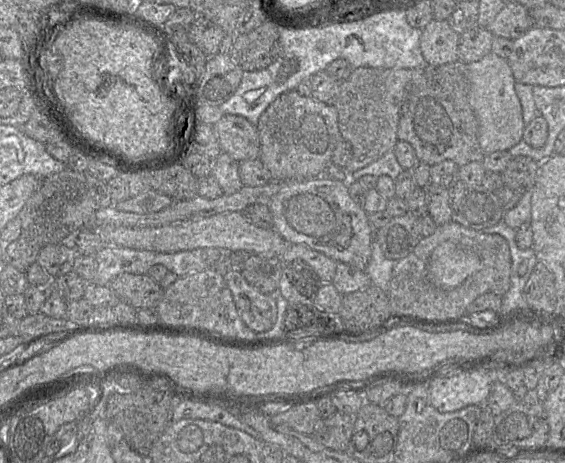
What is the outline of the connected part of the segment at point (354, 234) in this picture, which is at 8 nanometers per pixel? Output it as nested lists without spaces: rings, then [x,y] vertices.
[[[319,176],[281,182],[280,190],[268,204],[273,229],[289,245],[305,245],[337,263],[366,269],[374,240],[369,214],[349,195],[348,182]]]

